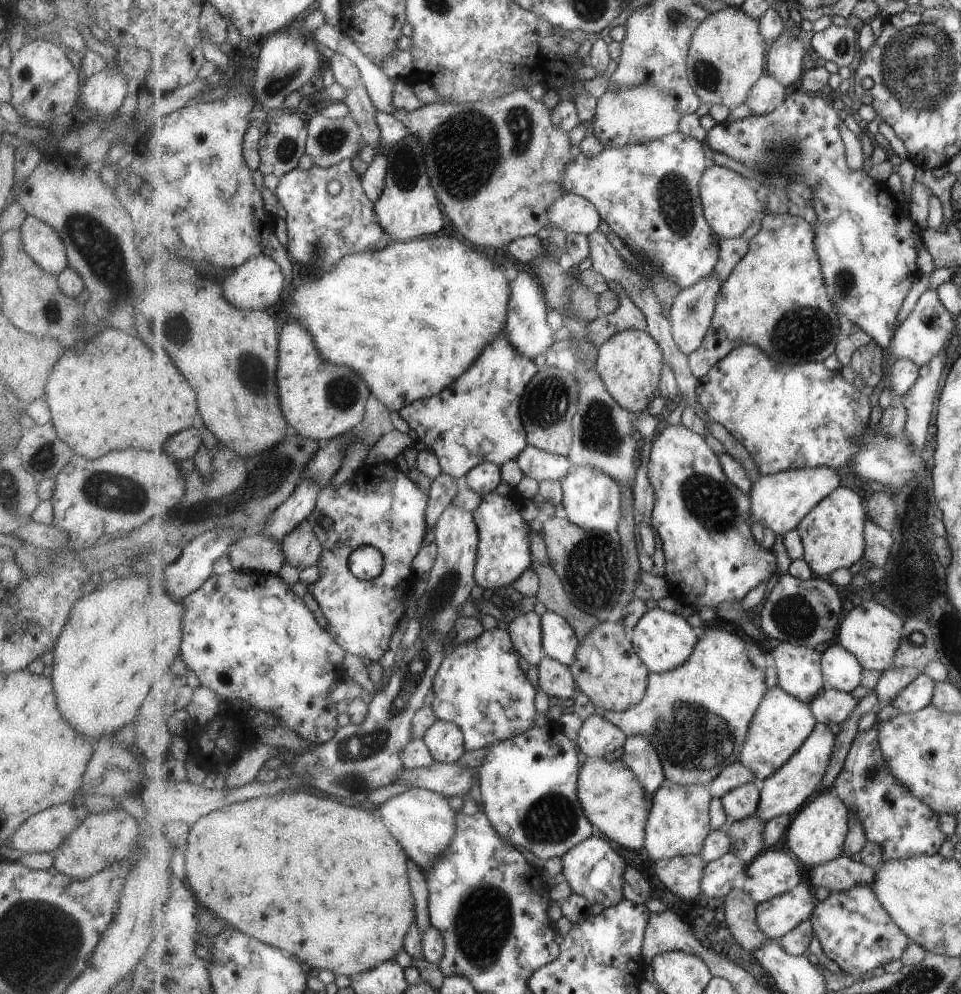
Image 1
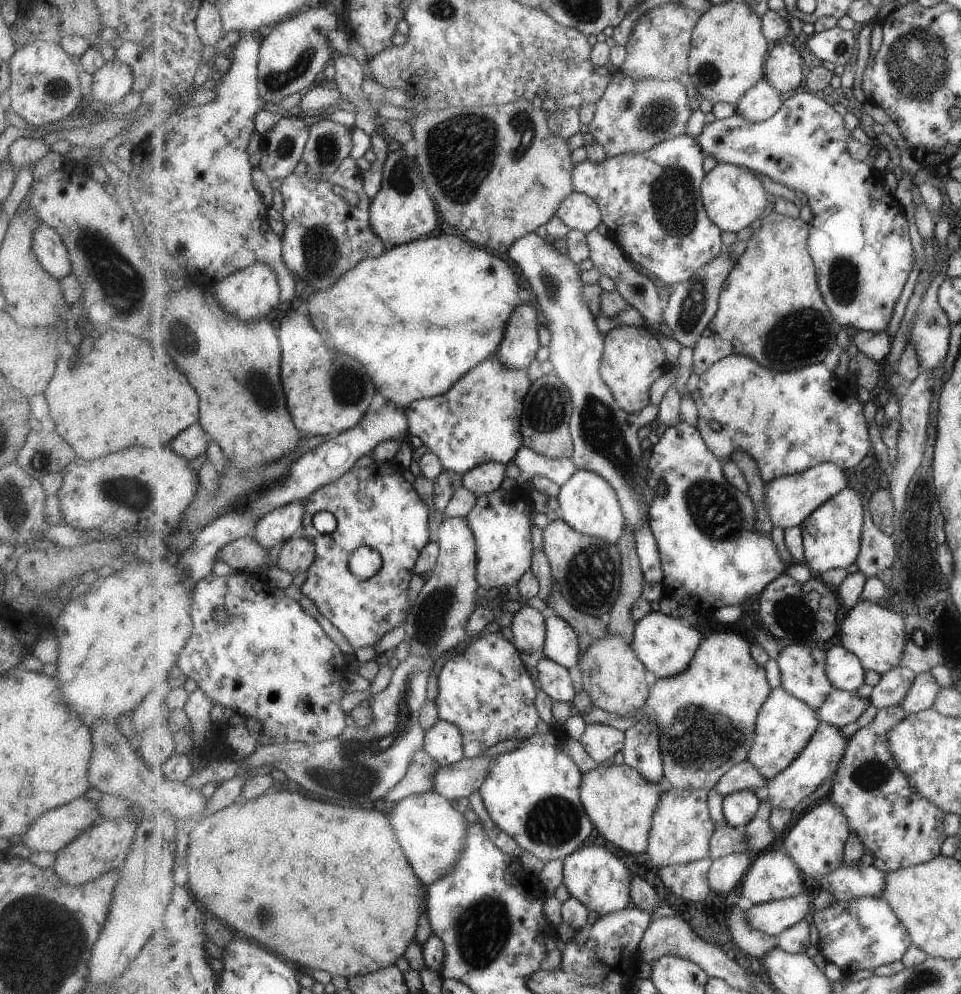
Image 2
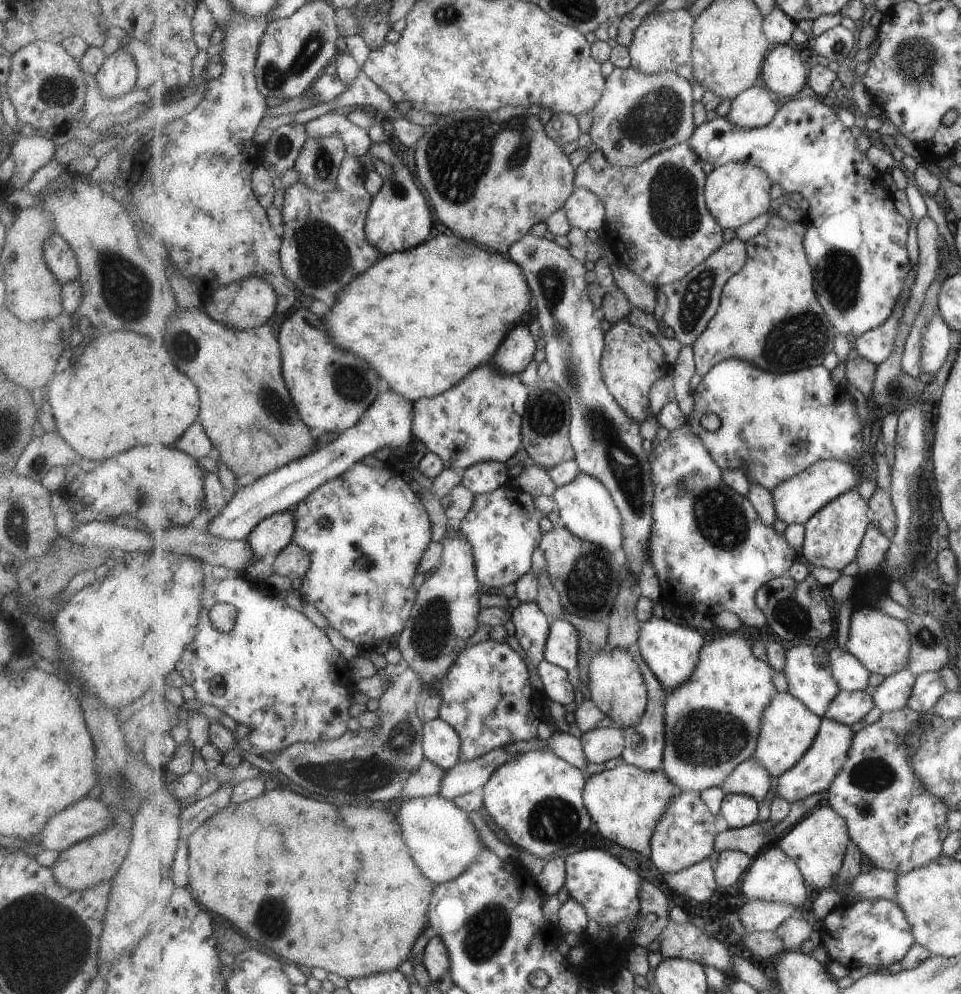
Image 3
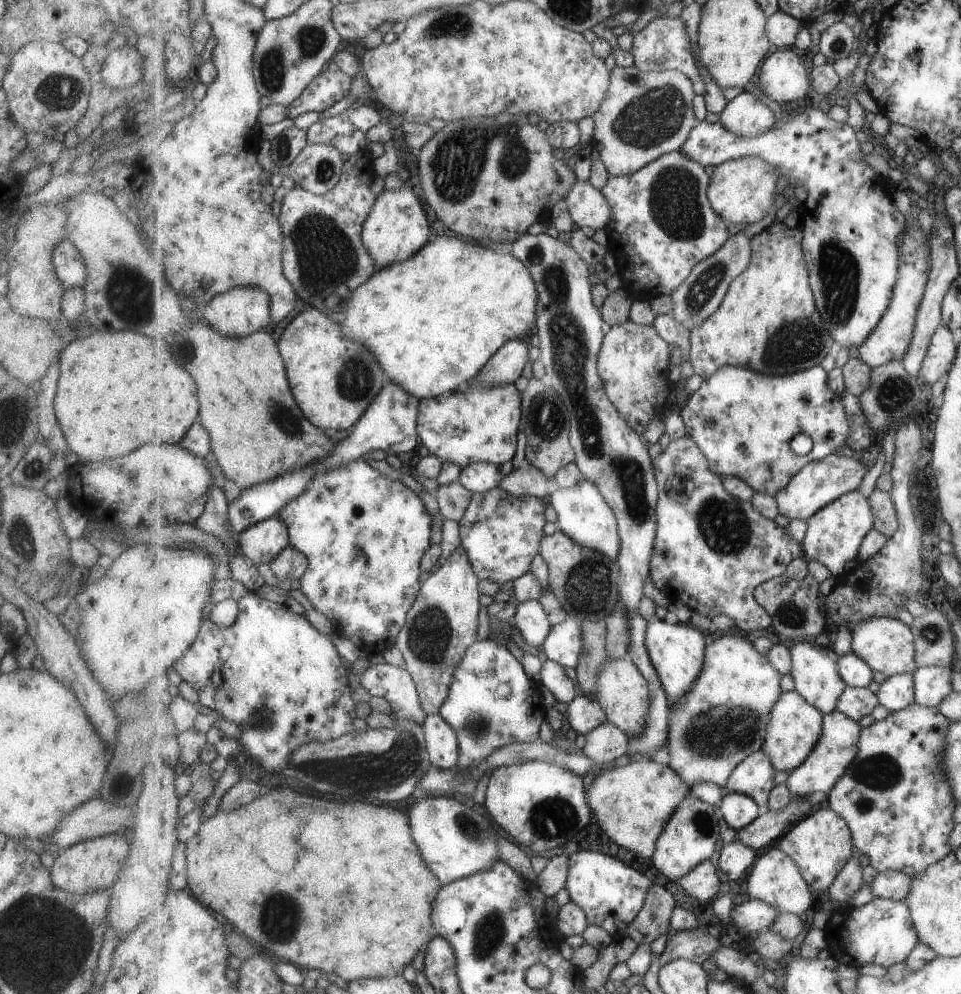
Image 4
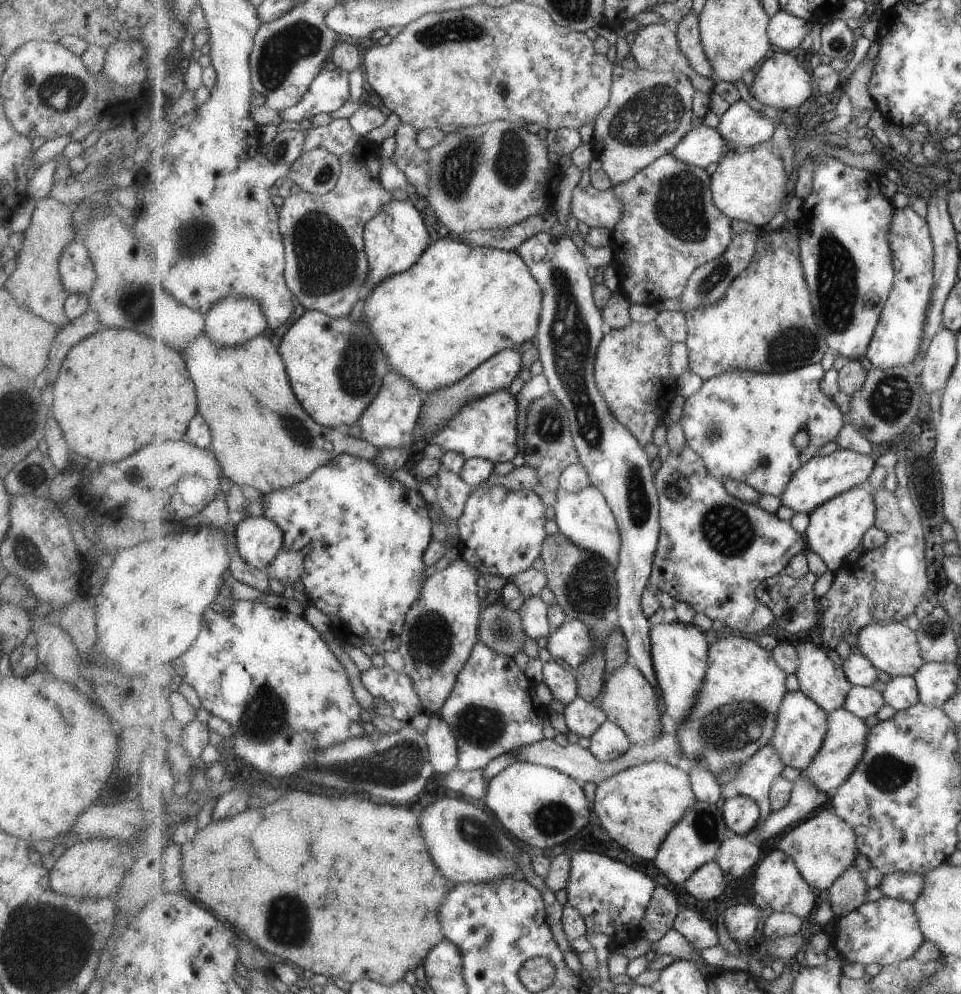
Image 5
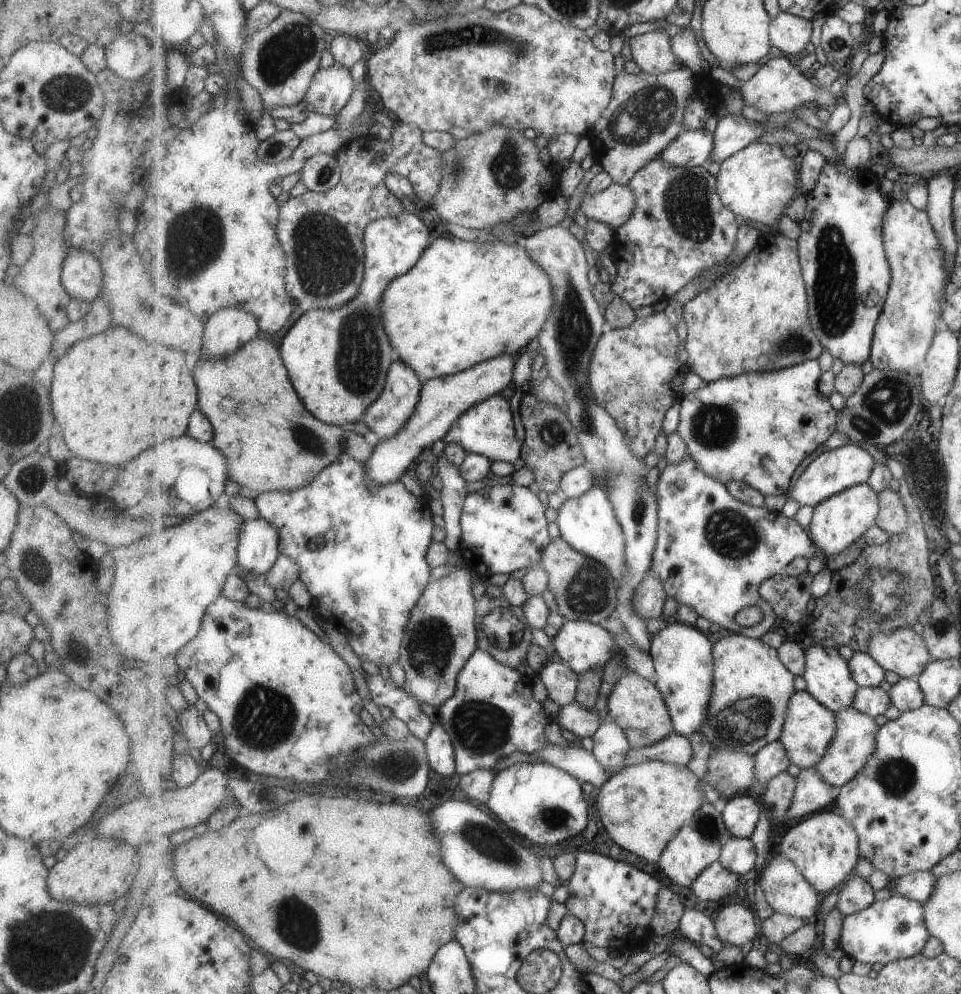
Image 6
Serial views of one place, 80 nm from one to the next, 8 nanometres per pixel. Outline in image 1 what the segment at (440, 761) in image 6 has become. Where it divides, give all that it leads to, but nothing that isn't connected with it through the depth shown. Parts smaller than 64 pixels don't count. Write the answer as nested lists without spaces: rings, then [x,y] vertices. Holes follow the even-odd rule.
[[[438,719],[424,736],[435,760],[455,763],[465,752],[464,730],[454,722]]]

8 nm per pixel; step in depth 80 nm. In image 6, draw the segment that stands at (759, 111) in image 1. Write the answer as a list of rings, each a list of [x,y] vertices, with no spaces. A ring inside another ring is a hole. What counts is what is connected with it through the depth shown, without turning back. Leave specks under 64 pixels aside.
[[[739,111],[735,115],[723,116],[718,120],[714,132],[715,149],[712,150],[709,161],[721,164],[726,158],[749,146],[753,140],[757,140],[766,132],[761,123],[743,118],[740,113]]]

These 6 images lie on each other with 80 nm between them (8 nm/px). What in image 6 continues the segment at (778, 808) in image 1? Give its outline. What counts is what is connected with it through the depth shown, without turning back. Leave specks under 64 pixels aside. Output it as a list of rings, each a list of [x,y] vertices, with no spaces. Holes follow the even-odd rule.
[[[853,706],[836,713],[836,737],[823,760],[815,767],[834,788],[839,790],[844,784],[852,781],[877,750],[877,735],[881,727],[873,719],[870,714]]]

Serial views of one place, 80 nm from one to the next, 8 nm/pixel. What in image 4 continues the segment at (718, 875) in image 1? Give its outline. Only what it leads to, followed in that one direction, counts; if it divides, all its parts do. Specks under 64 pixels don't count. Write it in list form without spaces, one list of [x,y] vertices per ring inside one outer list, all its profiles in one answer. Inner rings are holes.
[[[739,839],[725,844],[720,851],[718,866],[728,878],[728,887],[731,888],[734,880],[745,876],[757,859],[756,850],[745,846],[745,843]]]

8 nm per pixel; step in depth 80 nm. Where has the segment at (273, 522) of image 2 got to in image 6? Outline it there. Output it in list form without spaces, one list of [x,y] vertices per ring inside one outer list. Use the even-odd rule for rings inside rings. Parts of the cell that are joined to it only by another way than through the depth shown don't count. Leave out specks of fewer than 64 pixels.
[[[246,520],[240,534],[238,568],[259,576],[272,569],[280,555],[280,532],[267,520]]]

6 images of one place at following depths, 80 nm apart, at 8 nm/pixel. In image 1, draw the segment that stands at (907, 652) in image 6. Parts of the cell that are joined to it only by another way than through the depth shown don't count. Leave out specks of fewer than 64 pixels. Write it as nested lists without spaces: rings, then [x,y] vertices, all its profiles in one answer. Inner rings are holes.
[[[864,600],[854,606],[842,620],[838,630],[838,642],[853,653],[865,669],[887,672],[893,668],[897,653],[900,652],[905,623],[899,614],[888,610],[887,606],[875,600]]]

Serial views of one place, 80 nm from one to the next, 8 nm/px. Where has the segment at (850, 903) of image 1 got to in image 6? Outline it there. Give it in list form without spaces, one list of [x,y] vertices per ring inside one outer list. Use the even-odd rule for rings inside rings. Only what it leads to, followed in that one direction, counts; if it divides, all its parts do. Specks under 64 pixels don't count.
[[[895,895],[886,901],[875,901],[861,912],[845,916],[839,946],[855,961],[886,965],[921,953],[931,937],[925,920],[924,903]]]

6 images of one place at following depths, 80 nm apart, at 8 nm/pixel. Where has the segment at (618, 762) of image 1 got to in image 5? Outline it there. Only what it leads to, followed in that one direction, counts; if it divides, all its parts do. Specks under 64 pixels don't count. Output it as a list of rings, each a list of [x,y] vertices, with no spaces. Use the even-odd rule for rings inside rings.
[[[651,761],[626,768],[601,781],[595,789],[592,806],[611,838],[633,854],[654,861],[672,828],[697,801],[692,775],[684,766]]]

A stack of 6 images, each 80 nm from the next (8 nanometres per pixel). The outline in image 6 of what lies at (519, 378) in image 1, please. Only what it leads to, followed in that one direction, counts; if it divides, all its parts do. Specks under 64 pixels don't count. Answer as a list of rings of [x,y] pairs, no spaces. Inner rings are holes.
[[[496,395],[472,406],[464,412],[443,439],[447,443],[461,443],[468,453],[479,453],[492,461],[517,462],[523,458],[522,441],[515,434],[515,418],[509,406],[509,400]]]

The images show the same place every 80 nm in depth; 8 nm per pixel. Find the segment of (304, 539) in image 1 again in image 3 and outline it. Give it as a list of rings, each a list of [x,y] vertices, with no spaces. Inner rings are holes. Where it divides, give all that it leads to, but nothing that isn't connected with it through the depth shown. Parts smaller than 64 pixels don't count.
[[[289,544],[279,554],[273,564],[273,571],[289,579],[303,579],[312,565],[311,555],[301,546]]]

